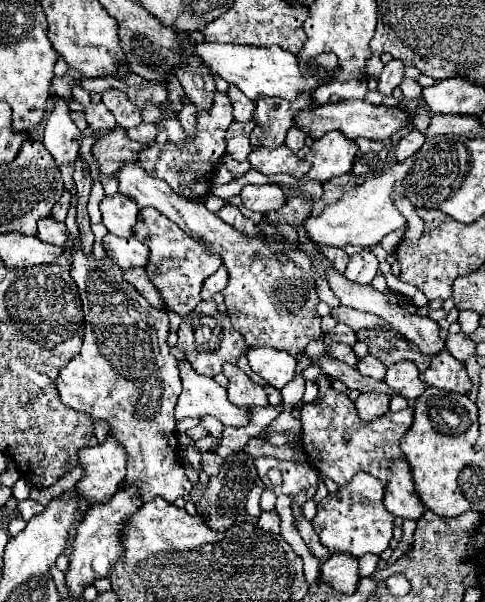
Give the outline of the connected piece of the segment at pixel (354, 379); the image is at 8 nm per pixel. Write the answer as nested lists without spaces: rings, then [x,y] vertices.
[[[320,356],[320,358],[312,358],[312,364],[322,368],[330,378],[344,382],[350,390],[360,390],[360,392],[386,392],[386,394],[394,394],[394,390],[390,390],[382,380],[374,380],[374,378],[364,378],[356,368],[342,364],[340,360],[334,360],[330,356]]]

